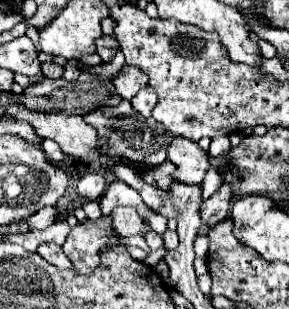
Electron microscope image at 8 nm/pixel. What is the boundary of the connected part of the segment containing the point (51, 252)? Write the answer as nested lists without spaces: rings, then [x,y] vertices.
[[[46,243],[46,245],[40,245],[38,247],[38,253],[52,265],[56,265],[58,269],[72,269],[72,263],[66,259],[62,247],[54,245],[54,243]]]

